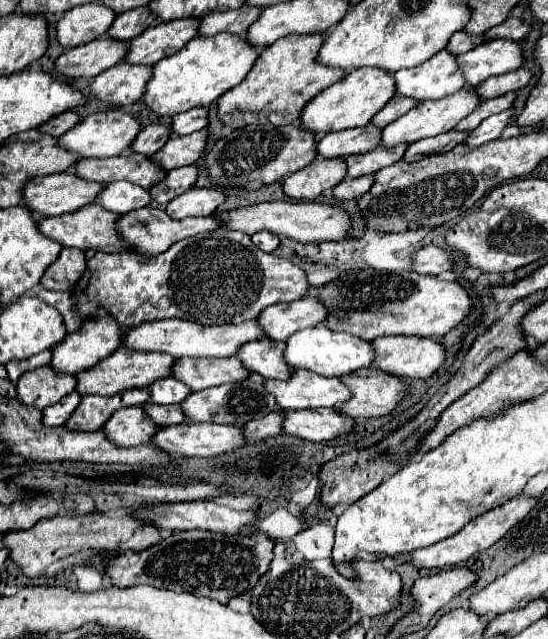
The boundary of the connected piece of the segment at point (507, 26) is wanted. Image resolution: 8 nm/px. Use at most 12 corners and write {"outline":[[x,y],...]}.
{"outline":[[509,17],[487,31],[485,39],[515,39],[529,35],[527,21]]}

